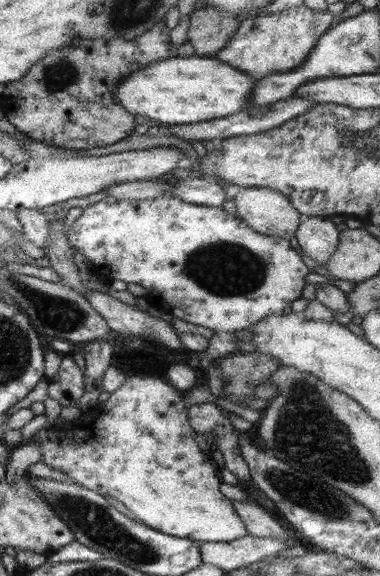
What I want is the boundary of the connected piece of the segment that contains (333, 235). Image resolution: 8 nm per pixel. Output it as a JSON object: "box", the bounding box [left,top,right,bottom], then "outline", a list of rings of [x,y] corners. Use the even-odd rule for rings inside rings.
{"box":[295,217,339,265],"outline":[[[308,217],[300,223],[295,237],[308,257],[318,261],[320,265],[325,265],[336,251],[339,235],[337,220]]]}

